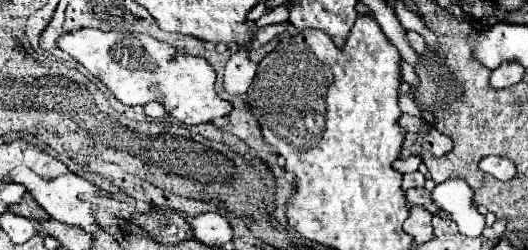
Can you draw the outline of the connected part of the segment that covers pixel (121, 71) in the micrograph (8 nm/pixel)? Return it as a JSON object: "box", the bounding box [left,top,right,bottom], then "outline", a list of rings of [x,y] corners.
{"box":[57,28,233,124],"outline":[[[81,28],[79,32],[63,34],[57,40],[57,46],[73,56],[79,64],[83,64],[93,76],[97,76],[111,92],[113,96],[127,104],[127,106],[145,106],[147,102],[163,102],[165,110],[181,120],[183,124],[205,124],[215,118],[223,118],[225,114],[231,114],[233,104],[229,100],[223,100],[215,92],[215,72],[201,56],[187,56],[187,54],[175,54],[175,48],[167,42],[159,42],[153,36],[147,34],[125,34],[125,32],[103,32],[97,28]]]}

